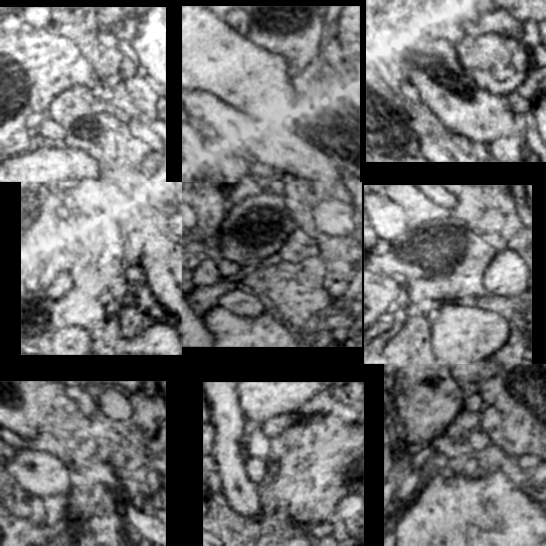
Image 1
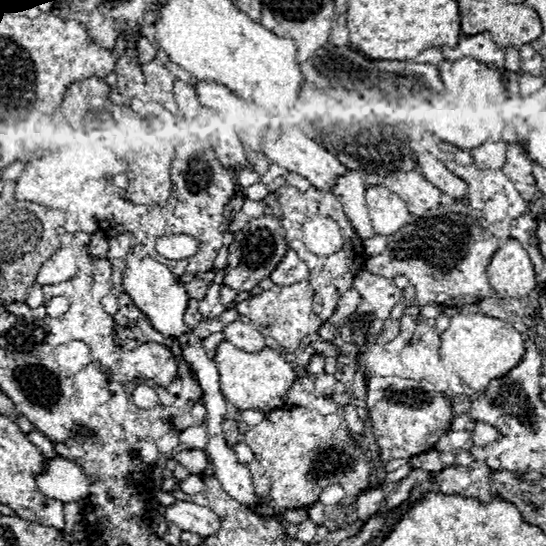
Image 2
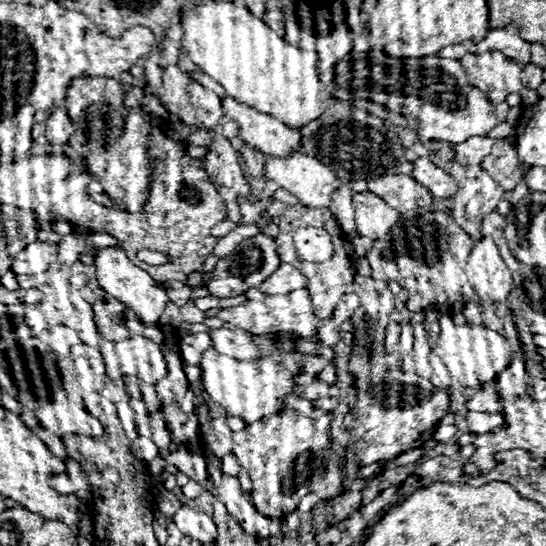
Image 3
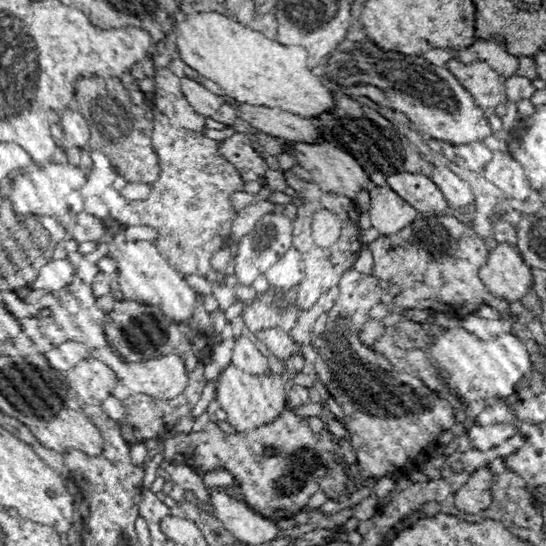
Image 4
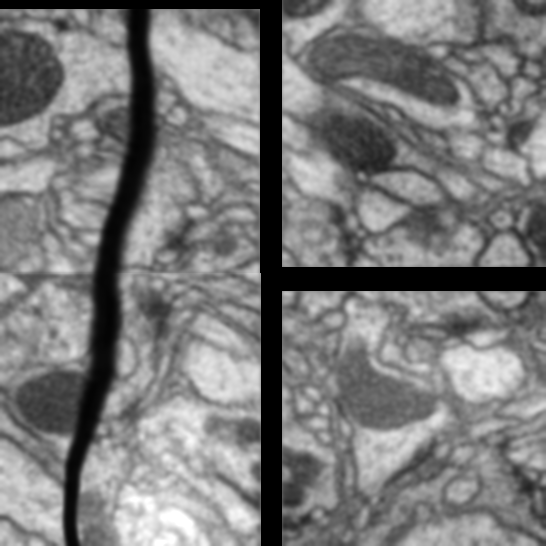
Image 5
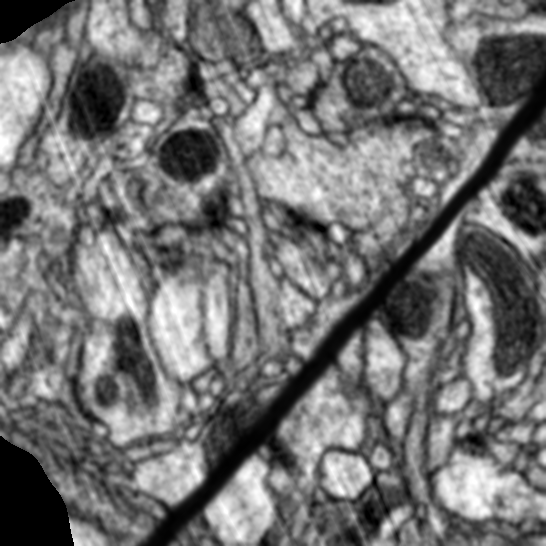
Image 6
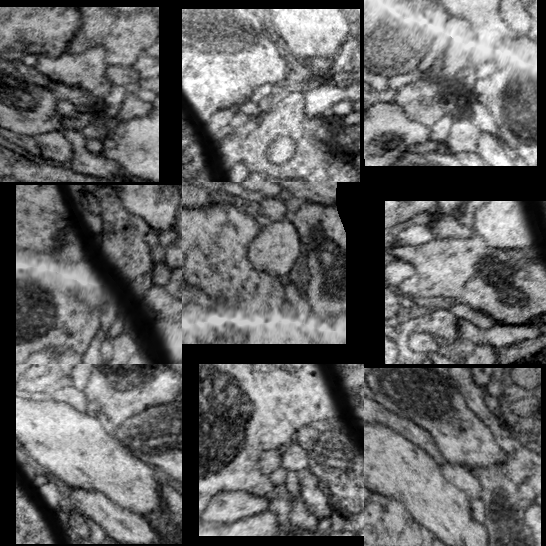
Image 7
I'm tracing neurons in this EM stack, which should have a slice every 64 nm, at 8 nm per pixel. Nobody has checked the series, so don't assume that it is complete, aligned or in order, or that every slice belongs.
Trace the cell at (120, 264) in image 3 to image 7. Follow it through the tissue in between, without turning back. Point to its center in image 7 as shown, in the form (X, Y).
(481, 3)

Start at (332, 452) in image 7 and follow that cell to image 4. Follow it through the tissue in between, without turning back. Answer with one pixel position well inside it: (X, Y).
(119, 128)

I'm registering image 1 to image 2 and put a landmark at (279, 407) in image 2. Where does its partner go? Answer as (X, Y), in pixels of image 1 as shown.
(306, 418)

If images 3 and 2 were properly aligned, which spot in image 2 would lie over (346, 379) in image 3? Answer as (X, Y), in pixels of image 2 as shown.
(348, 376)

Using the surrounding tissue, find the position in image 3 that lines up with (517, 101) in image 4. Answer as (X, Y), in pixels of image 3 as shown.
(527, 91)

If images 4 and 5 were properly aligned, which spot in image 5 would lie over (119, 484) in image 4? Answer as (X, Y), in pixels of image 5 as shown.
(88, 483)

